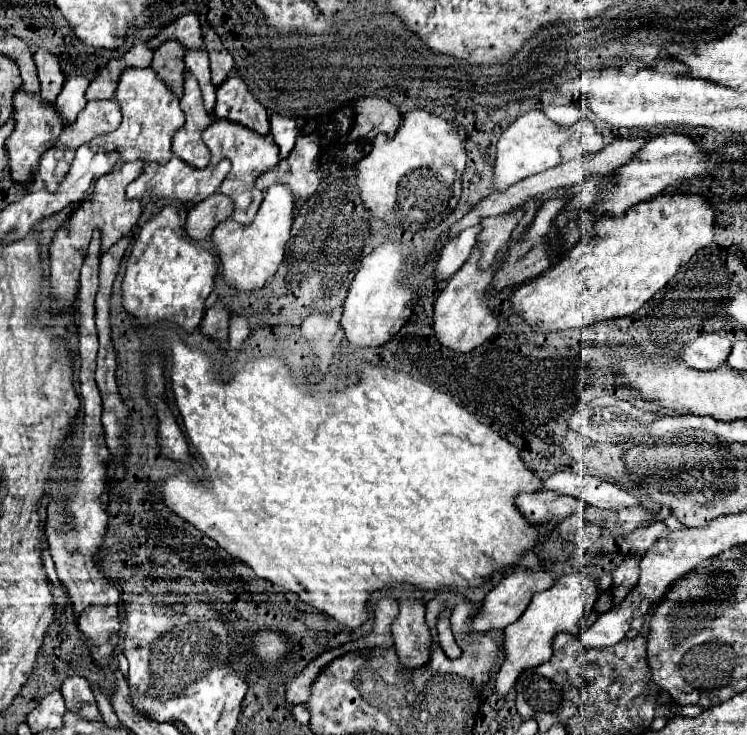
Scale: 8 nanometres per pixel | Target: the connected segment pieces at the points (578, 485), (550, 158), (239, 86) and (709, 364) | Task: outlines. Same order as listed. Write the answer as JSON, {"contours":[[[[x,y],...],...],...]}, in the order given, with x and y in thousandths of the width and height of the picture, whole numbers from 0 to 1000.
{"contours":[[[[738,644],[724,657],[727,668],[743,668],[751,673],[767,673],[780,679],[786,687],[797,687],[802,693],[831,693],[855,687],[855,679],[845,676],[834,665],[821,657],[813,657],[794,646],[772,646],[772,644]]],[[[711,148],[695,156],[671,184],[665,195],[665,216],[663,216],[663,260],[676,260],[695,244],[730,233],[732,227],[743,227],[751,222],[751,197],[764,189],[764,181],[756,173],[748,173],[738,162],[730,159],[727,151]]],[[[309,99],[299,116],[290,118],[288,156],[296,162],[315,162],[344,181],[360,181],[360,159],[355,146],[349,137],[344,137],[328,107],[317,99]]],[[[938,450],[936,459],[930,464],[925,464],[922,469],[912,472],[912,488],[928,499],[928,502],[957,502],[963,494],[971,494],[973,488],[973,478],[979,478],[979,464],[965,456],[965,453],[949,453],[949,450]]]]}

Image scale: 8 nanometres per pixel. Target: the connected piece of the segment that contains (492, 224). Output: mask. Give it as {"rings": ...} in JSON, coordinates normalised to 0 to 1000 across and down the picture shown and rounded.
{"rings":[[[692,282],[687,290],[673,293],[673,295],[649,295],[647,303],[647,320],[641,320],[639,328],[647,331],[647,350],[641,355],[644,363],[655,363],[665,344],[679,333],[679,328],[684,325],[687,312],[692,309],[692,303],[697,301],[700,287],[697,282]]]}

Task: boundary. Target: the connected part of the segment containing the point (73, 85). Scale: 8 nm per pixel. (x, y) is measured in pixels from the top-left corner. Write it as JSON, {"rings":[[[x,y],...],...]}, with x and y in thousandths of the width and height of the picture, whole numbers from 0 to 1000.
{"rings":[[[103,102],[103,105],[95,105],[87,110],[87,116],[74,137],[87,167],[95,167],[95,162],[100,162],[100,156],[114,146],[116,118],[119,118],[119,107],[114,102]]]}

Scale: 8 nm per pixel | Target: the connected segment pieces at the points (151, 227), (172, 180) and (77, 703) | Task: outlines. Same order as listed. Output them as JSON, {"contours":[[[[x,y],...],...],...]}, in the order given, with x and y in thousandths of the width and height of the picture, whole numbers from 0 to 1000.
{"contours":[[[[224,279],[202,295],[170,350],[165,380],[165,418],[183,431],[181,442],[205,442],[216,437],[237,439],[258,450],[274,426],[274,410],[285,396],[293,350],[250,325],[240,303],[240,287]]],[[[240,214],[226,216],[221,224],[218,222],[197,222],[191,235],[170,254],[170,268],[189,271],[191,263],[202,263],[205,268],[229,268],[229,271],[240,271],[240,273],[266,276],[266,271],[274,271],[277,265],[282,265],[282,260],[293,257],[296,246],[301,244],[307,230],[309,230],[307,216],[296,216],[290,224],[277,224],[274,230],[256,227]]],[[[92,918],[82,932],[82,943],[92,967],[100,967],[116,978],[135,978],[116,924],[106,918]]]]}

